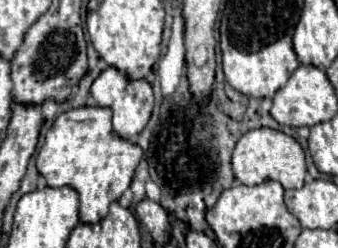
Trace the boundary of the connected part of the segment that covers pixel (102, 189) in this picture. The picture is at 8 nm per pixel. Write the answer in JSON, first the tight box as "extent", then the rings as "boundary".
{"extent":[36,106,142,224],"boundary":[[[84,106],[60,114],[48,130],[46,142],[36,158],[36,168],[50,188],[70,186],[78,192],[82,224],[96,224],[108,214],[108,206],[130,186],[142,158],[140,146],[112,134],[110,118],[110,108],[98,106]]]}

